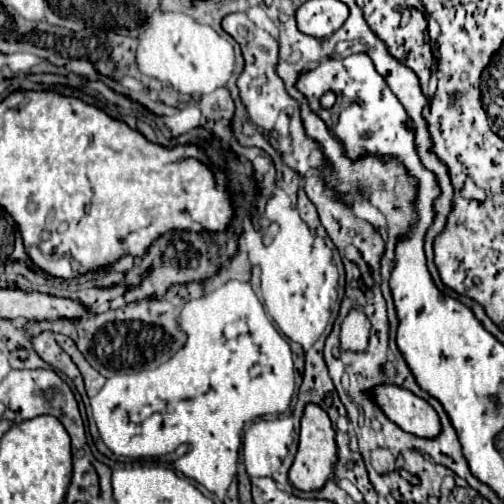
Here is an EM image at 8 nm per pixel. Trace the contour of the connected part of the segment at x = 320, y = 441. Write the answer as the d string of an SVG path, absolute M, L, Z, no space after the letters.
M306 405L302 423L300 423L300 443L298 453L294 457L294 463L288 471L290 483L300 491L314 491L320 489L332 471L332 465L336 463L336 441L334 441L334 429L328 419L328 415L318 405Z

